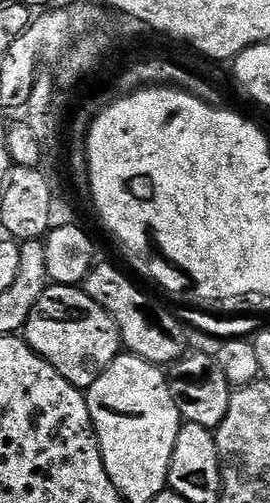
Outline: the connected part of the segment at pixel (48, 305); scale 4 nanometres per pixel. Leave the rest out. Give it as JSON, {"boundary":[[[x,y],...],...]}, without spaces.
{"boundary":[[[50,284],[43,291],[39,303],[31,311],[23,330],[23,340],[32,347],[67,383],[88,391],[107,371],[107,367],[122,352],[121,336],[115,319],[85,294],[84,288],[75,285]]]}

